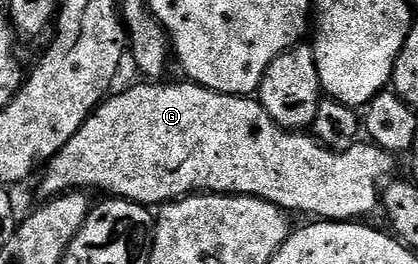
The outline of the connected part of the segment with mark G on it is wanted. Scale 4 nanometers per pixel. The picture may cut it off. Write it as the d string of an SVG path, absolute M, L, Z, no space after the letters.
M182 83L183 85L147 84L151 85L135 85L132 89L125 90L124 93L117 94L118 92L116 92L104 99L91 112L91 116L85 119L85 123L77 131L77 135L73 135L73 139L69 139L69 143L65 143L65 147L61 147L61 151L46 162L47 174L44 175L43 182L39 185L40 198L50 199L64 193L89 191L90 188L93 188L100 189L103 195L110 195L112 198L123 198L148 207L162 207L169 201L177 201L180 197L186 197L193 193L229 193L241 197L260 197L269 203L278 205L280 209L291 215L294 215L294 213L312 213L312 218L315 219L349 222L366 218L363 217L366 213L371 213L374 209L378 210L380 208L381 186L394 174L391 172L395 169L396 161L396 158L388 153L386 149L381 149L374 143L366 143L367 145L356 143L347 146L342 151L332 149L330 145L323 144L322 141L308 135L306 132L282 129L269 115L269 111L265 111L263 104L251 95L230 97L224 93L214 93L211 89L202 89L194 83Z

